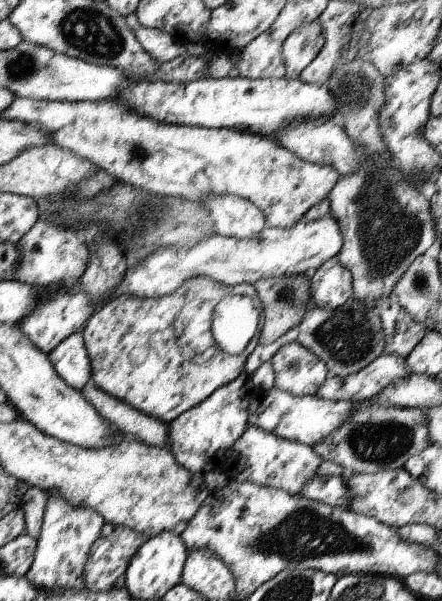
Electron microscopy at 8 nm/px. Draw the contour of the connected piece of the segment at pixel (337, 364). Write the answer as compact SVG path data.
M352 297L337 309L320 309L311 298L309 308L305 308L305 317L298 326L283 334L276 342L269 345L257 344L246 359L243 372L250 378L262 364L271 360L274 353L286 343L296 341L309 348L320 360L327 364L331 376L348 377L357 373L385 350L385 338L378 307L368 308L358 299Z

